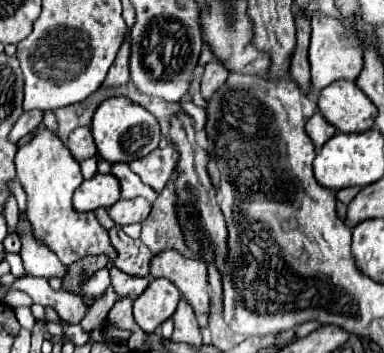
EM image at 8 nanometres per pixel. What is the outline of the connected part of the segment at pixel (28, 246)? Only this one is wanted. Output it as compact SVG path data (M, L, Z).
M20 214L16 232L18 232L20 242L22 242L20 258L24 262L26 274L28 276L42 276L46 280L50 280L50 278L62 280L66 266L60 264L58 256L46 244L40 244L40 240L36 240L36 236L32 232L32 224L28 222L26 214Z

